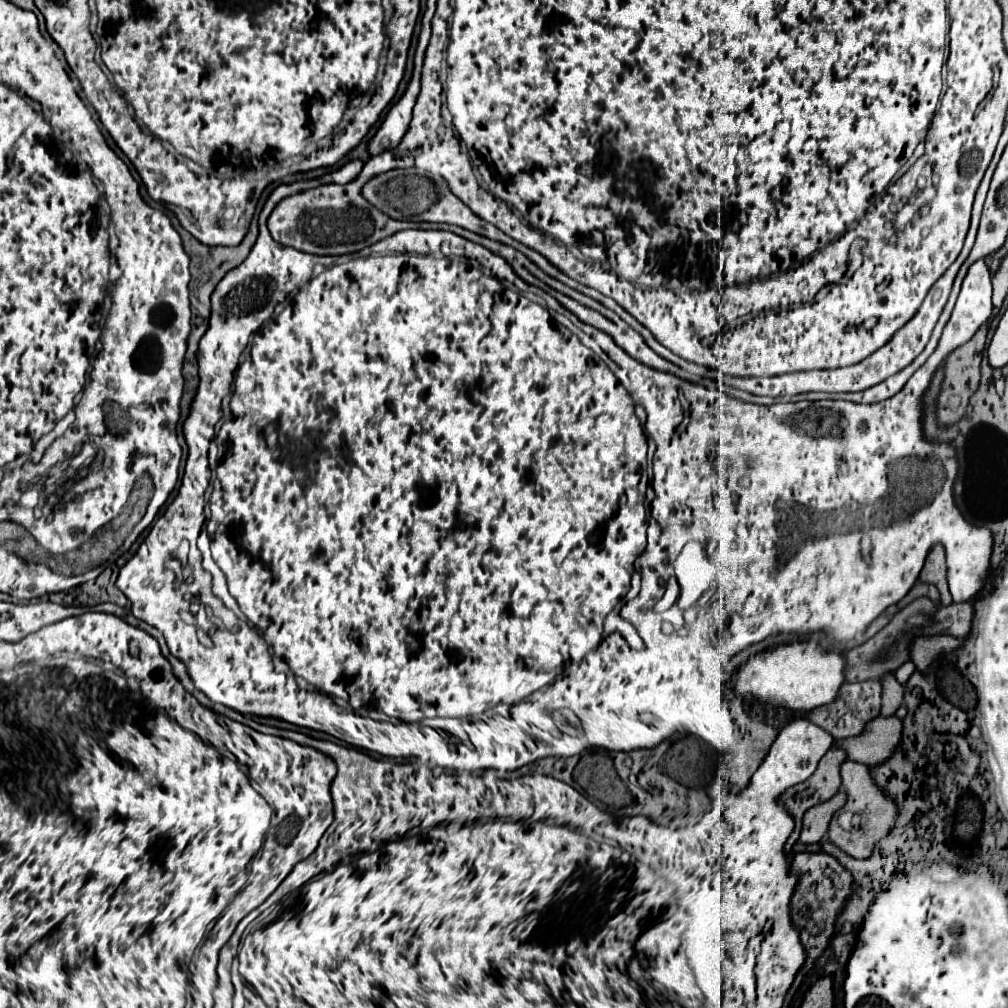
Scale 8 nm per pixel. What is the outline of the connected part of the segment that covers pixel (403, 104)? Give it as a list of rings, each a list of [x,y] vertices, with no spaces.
[[[412,76],[412,80],[406,86],[406,92],[402,94],[402,98],[388,110],[386,120],[382,122],[382,126],[378,128],[378,132],[374,134],[374,138],[368,142],[368,154],[380,154],[386,148],[394,148],[398,146],[398,140],[404,136],[410,118],[412,118],[412,106],[416,102],[416,96],[420,92],[420,78]]]

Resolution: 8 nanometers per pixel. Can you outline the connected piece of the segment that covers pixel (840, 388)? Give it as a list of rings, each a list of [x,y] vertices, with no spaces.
[[[988,170],[984,174],[984,180],[976,192],[976,200],[974,200],[974,210],[972,210],[972,224],[970,224],[970,230],[968,230],[968,236],[966,236],[966,242],[964,242],[964,248],[960,252],[960,256],[956,258],[956,262],[934,282],[934,288],[930,288],[930,292],[926,294],[920,310],[914,314],[914,318],[910,322],[906,322],[882,348],[878,348],[874,354],[870,354],[868,358],[864,358],[862,362],[858,364],[852,364],[852,366],[844,366],[844,368],[836,368],[836,370],[810,370],[810,372],[792,372],[792,374],[780,374],[780,376],[770,376],[766,378],[766,396],[792,396],[792,394],[800,394],[800,392],[858,392],[858,390],[864,390],[864,388],[870,388],[882,380],[886,380],[888,376],[900,372],[904,366],[908,366],[926,346],[930,334],[932,334],[932,328],[934,324],[938,322],[938,316],[948,300],[948,294],[950,294],[950,288],[952,288],[952,282],[956,278],[956,272],[958,268],[962,266],[962,262],[966,260],[966,256],[970,254],[972,250],[972,244],[974,244],[974,238],[976,238],[976,230],[978,230],[978,222],[980,222],[980,214],[982,214],[982,206],[984,206],[984,200],[986,200],[986,192],[988,192],[988,184],[990,184],[990,178],[992,178],[992,172]]]

